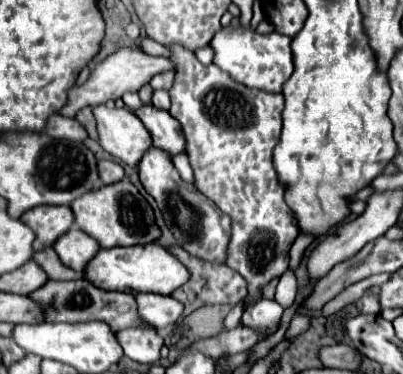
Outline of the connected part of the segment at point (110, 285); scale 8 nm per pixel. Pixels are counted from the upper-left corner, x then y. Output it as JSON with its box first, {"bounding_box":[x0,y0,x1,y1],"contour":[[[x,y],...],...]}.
{"bounding_box":[83,243,189,295],"contour":[[[157,243],[135,245],[135,247],[111,247],[99,249],[97,257],[91,259],[91,265],[83,271],[87,281],[93,281],[95,287],[107,291],[127,291],[127,293],[159,293],[171,295],[177,287],[187,283],[189,271],[173,257],[167,249]]]}

